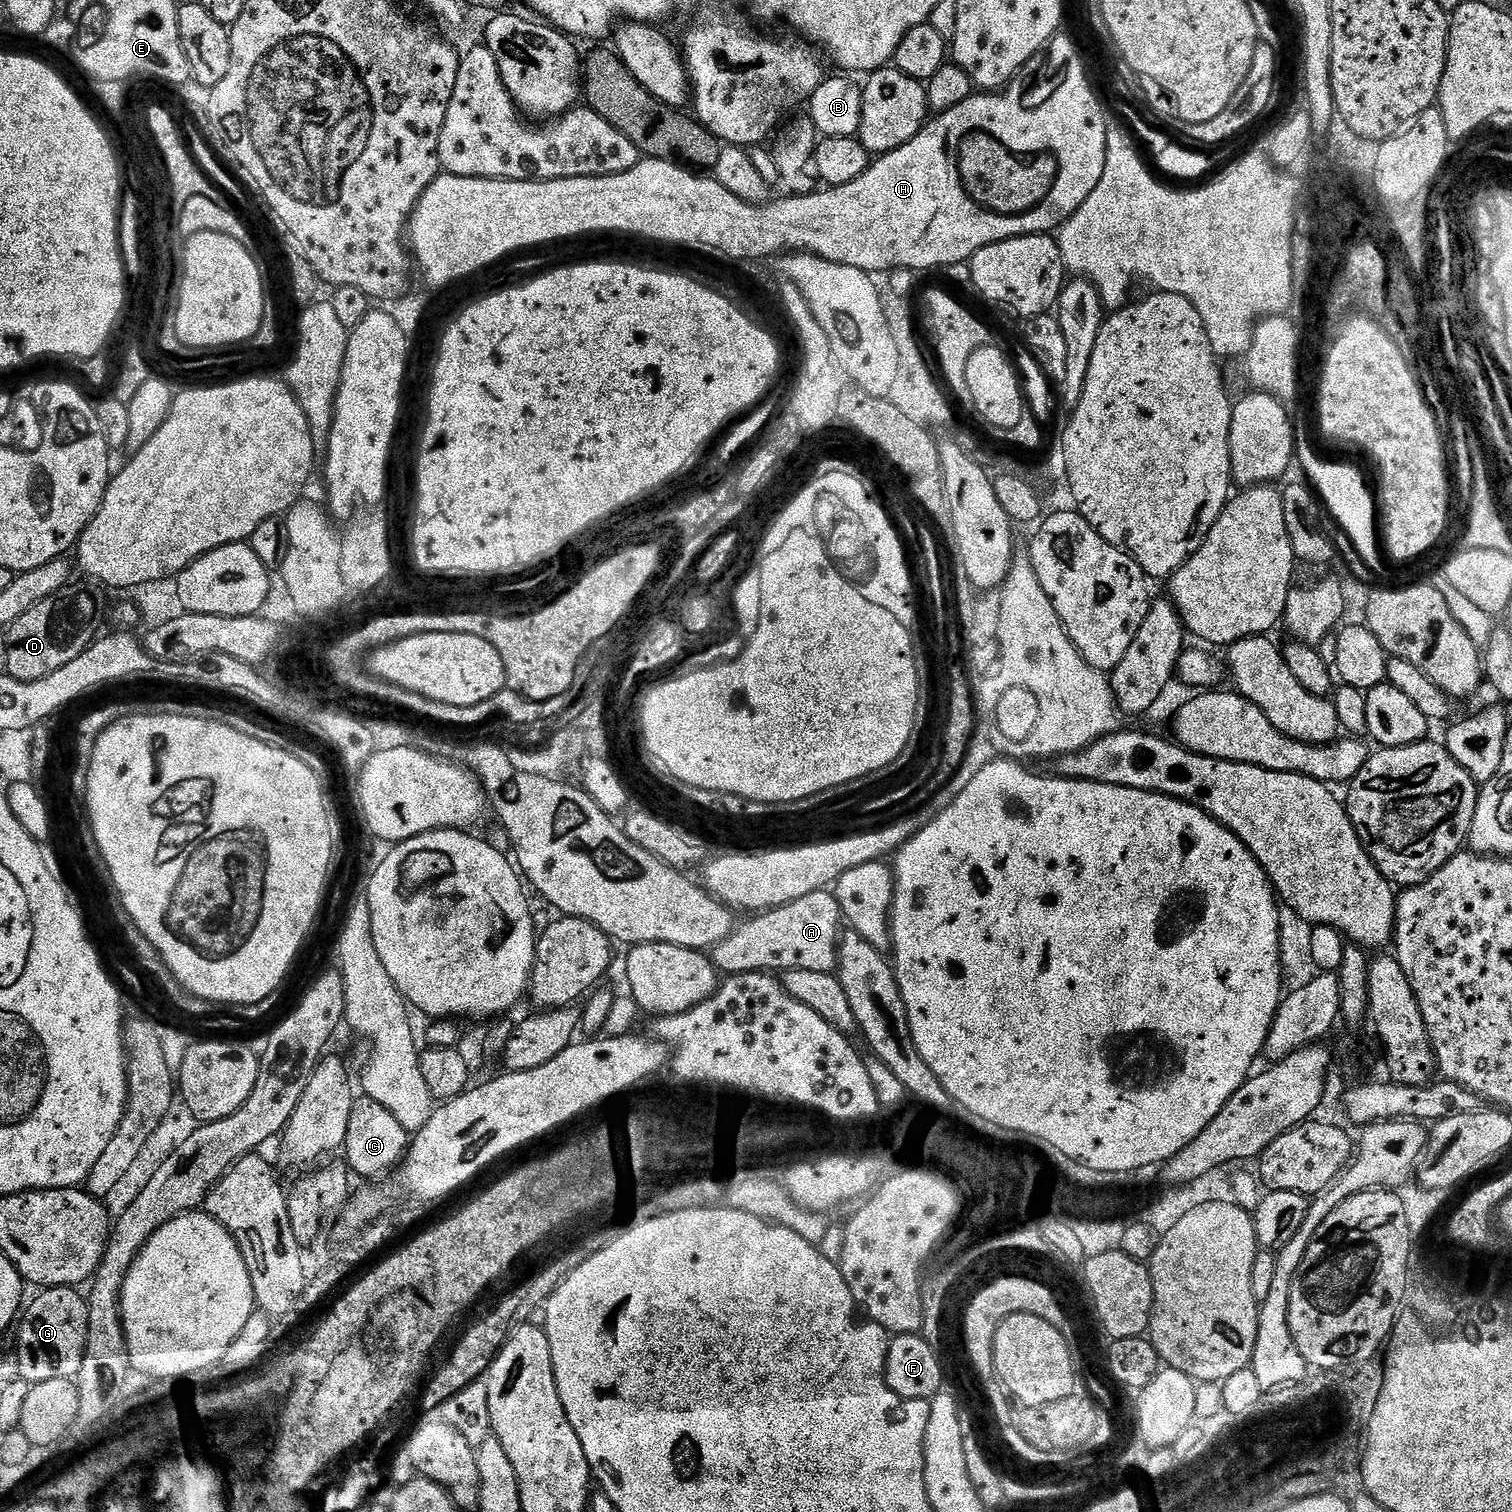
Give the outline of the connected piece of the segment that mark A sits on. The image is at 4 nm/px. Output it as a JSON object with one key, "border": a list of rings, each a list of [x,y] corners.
{"border":[[[831,891],[806,894],[794,902],[783,904],[780,908],[769,908],[753,916],[756,917],[746,921],[741,928],[740,925],[733,927],[729,935],[711,949],[710,959],[721,973],[739,974],[776,970],[772,968],[780,967],[780,969],[801,968],[802,970],[832,972],[837,967],[837,948],[842,935],[842,913],[840,903]]]}

